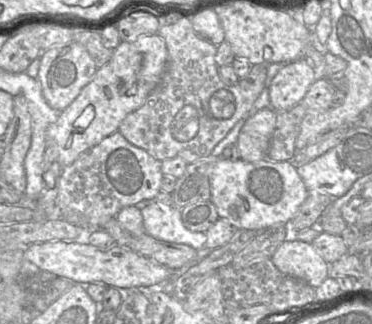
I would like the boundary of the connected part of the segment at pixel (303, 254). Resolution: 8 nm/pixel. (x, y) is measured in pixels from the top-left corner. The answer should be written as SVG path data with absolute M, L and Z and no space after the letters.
M285 240L276 249L271 260L282 273L314 288L320 286L329 276L329 264L309 242Z

